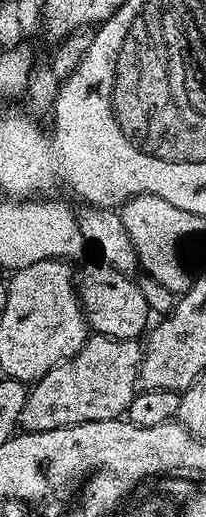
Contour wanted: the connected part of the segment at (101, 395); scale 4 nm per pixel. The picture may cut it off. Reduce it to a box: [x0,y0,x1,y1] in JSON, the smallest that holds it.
[19,334,143,431]

